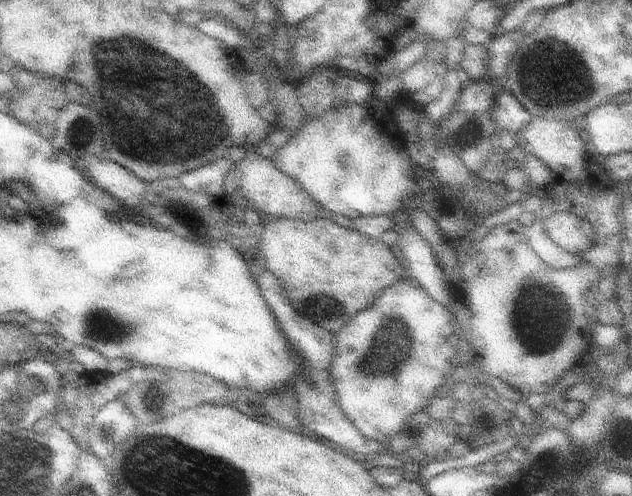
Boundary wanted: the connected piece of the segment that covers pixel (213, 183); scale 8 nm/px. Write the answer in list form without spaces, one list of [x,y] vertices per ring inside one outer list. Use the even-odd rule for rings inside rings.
[[[221,158],[221,160],[215,160],[211,164],[205,164],[197,170],[191,170],[191,172],[185,172],[179,182],[191,190],[191,192],[197,192],[197,194],[209,194],[213,198],[221,198],[225,194],[223,190],[223,180],[227,176],[227,172],[233,168],[233,162],[229,158]]]

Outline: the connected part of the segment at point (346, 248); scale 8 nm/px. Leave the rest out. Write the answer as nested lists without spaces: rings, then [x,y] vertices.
[[[325,214],[313,222],[265,218],[257,248],[265,258],[265,268],[285,284],[293,306],[333,334],[347,326],[355,314],[369,310],[391,284],[411,278],[409,268],[401,266],[383,240],[337,226]]]

